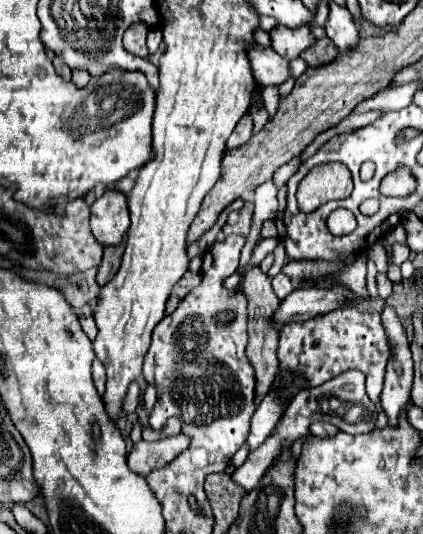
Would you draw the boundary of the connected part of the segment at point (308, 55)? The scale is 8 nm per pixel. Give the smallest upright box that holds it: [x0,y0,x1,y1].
[302,36,338,68]

